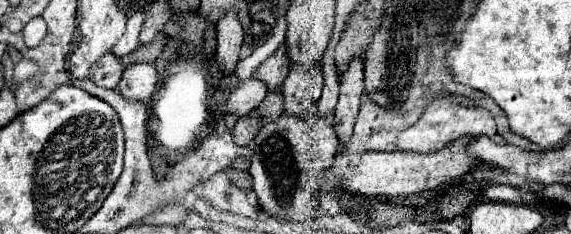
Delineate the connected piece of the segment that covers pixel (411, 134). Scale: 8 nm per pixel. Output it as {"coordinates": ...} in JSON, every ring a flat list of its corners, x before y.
{"coordinates":[[437,97,427,105,427,109,423,111,421,119,415,125,411,125,409,129,405,129,403,133,397,135,397,147,401,151,429,153,429,151,437,151,437,149,445,147,447,143,451,143,451,141,455,141,457,137,463,137,463,135,471,135,471,137,487,135,491,141,503,143,503,137,497,133,495,121,493,121,493,117,487,109,463,107,463,105,457,105,457,103,449,101,447,97]]}

